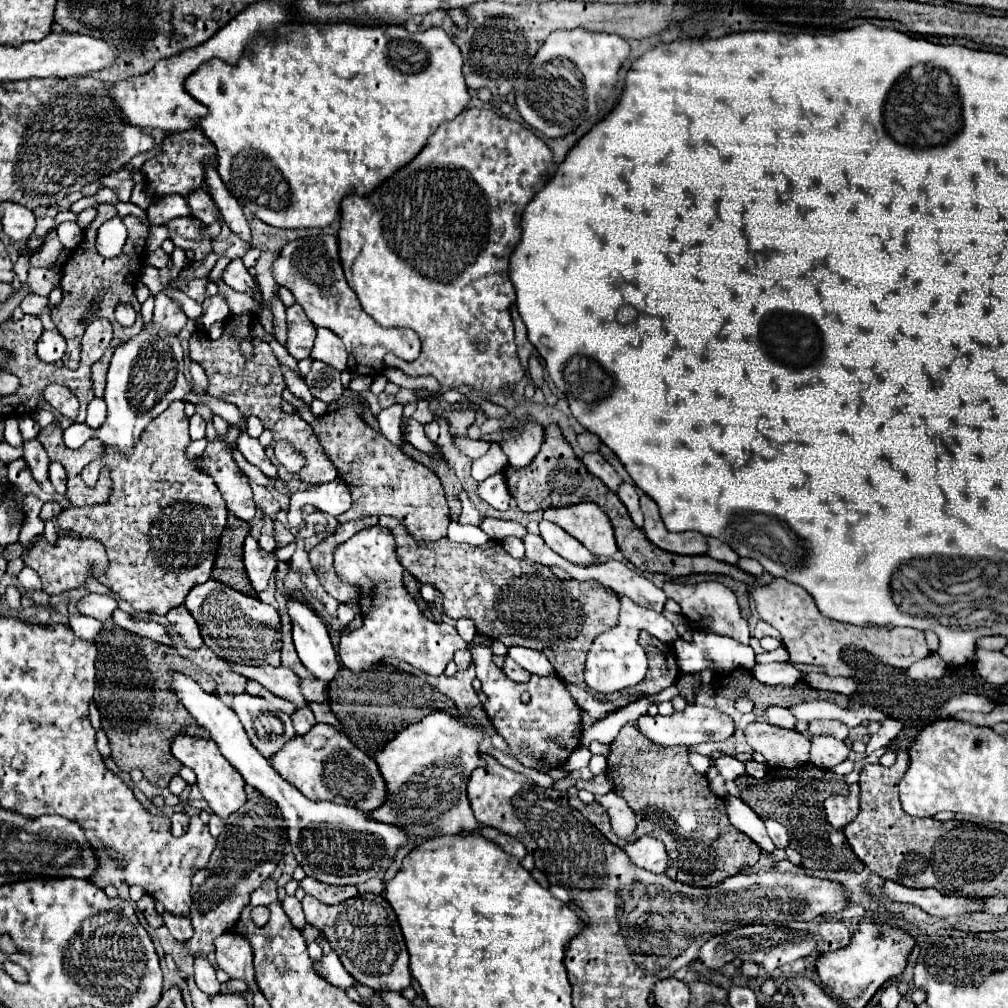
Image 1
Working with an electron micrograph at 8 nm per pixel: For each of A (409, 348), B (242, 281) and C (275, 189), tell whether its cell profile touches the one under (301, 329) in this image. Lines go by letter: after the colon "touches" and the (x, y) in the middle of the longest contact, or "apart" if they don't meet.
A: touches (305, 314)
B: apart
C: apart

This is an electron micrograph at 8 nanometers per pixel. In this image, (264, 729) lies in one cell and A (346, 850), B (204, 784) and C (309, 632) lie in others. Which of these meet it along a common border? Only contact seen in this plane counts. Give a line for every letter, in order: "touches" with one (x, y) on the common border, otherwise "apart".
A: touches (246, 733)
B: apart
C: apart

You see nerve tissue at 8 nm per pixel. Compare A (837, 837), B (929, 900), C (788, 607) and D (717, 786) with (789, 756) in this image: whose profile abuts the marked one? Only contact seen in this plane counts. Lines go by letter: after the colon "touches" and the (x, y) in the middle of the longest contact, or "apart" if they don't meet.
A: touches (788, 768)
B: apart
C: apart
D: apart

